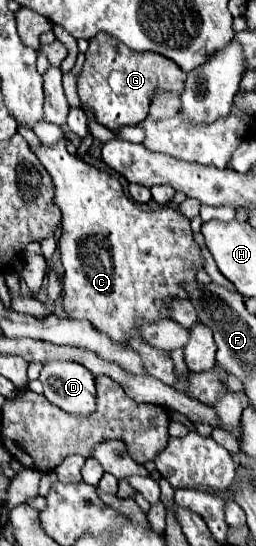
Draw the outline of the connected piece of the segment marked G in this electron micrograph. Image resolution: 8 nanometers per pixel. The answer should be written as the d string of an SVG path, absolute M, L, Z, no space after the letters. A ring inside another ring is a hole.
M95 35L89 41L89 49L85 53L83 69L77 77L77 93L81 103L89 105L95 111L95 117L101 125L117 131L127 125L139 125L147 113L151 95L157 91L171 91L181 93L185 87L187 73L171 63L171 59L159 53L133 53L123 43L109 35ZM113 75L113 89L109 85L109 77Z

